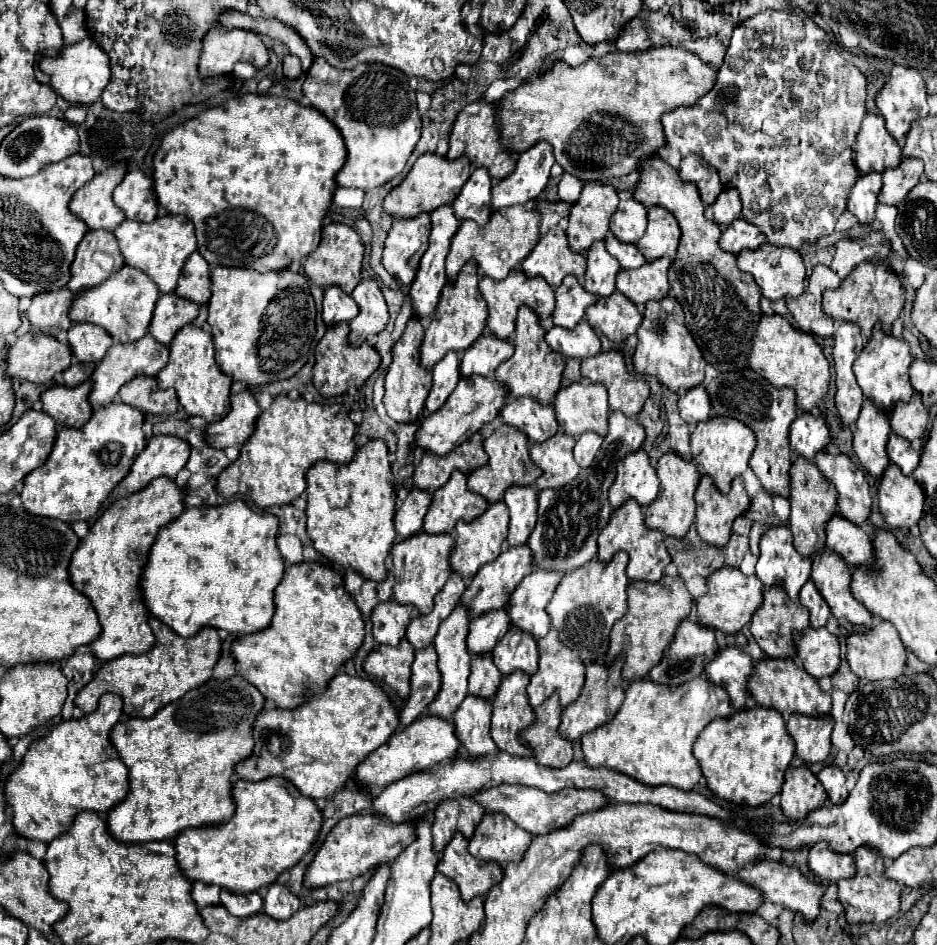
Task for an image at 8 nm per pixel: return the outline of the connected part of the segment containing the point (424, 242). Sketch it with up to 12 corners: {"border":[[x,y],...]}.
{"border":[[430,215],[396,219],[382,265],[410,287],[428,249]]}

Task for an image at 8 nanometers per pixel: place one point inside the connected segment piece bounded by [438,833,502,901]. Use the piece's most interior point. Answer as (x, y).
(474, 877)

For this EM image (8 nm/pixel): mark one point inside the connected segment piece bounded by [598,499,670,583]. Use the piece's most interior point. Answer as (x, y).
(625, 531)

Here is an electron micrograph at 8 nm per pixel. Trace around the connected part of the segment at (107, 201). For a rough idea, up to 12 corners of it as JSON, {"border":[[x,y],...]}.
{"border":[[128,161],[102,169],[74,193],[70,211],[88,229],[116,229],[112,191]]}

